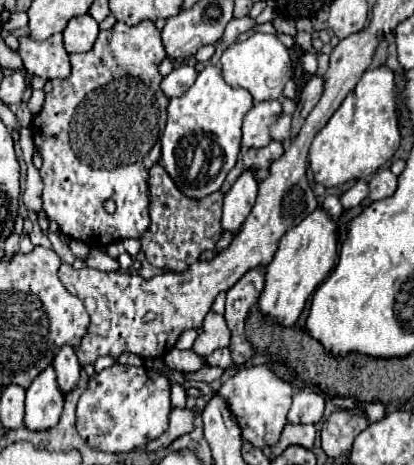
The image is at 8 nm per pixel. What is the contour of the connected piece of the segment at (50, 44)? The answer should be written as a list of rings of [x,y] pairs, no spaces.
[[[55,33],[45,41],[35,41],[29,37],[19,39],[19,55],[25,63],[25,69],[31,77],[39,75],[43,79],[57,79],[69,77],[69,53],[63,47],[63,35]]]

